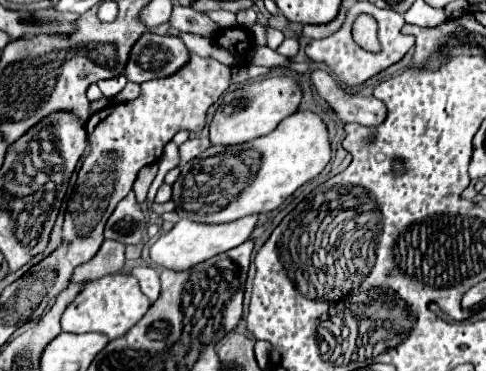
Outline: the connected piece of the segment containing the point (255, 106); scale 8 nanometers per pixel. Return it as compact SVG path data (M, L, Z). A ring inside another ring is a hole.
M270 77L252 85L244 85L242 89L230 91L220 99L218 111L210 121L210 141L212 145L242 145L256 137L264 137L278 127L278 123L292 115L302 99L302 91L292 77Z

